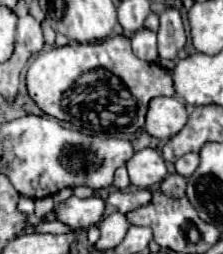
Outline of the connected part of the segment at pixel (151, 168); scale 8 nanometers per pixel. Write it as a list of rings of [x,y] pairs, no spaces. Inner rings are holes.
[[[144,148],[138,150],[128,162],[126,162],[128,174],[130,174],[130,182],[138,188],[150,188],[156,186],[164,180],[164,176],[168,174],[166,170],[166,162],[160,156],[160,152],[156,152],[154,148]]]

